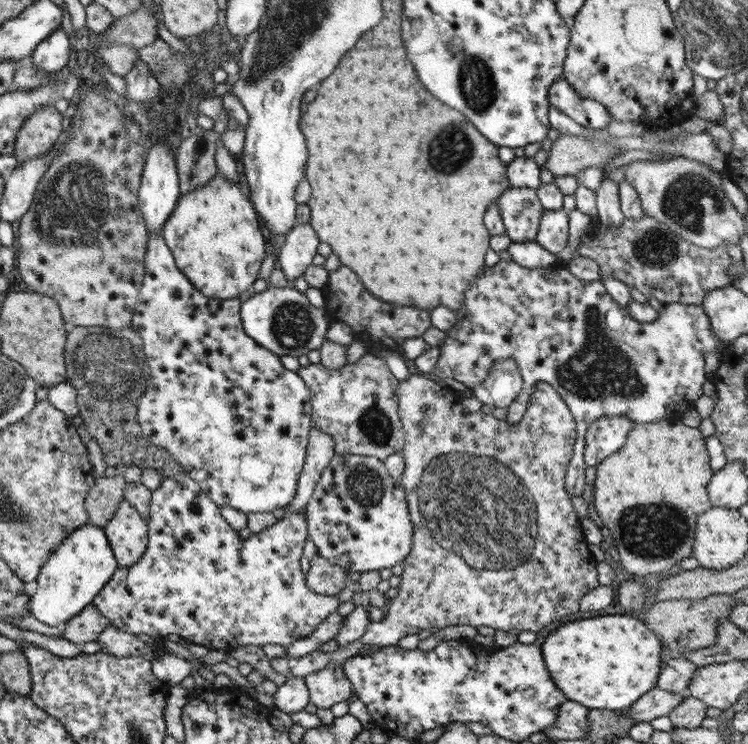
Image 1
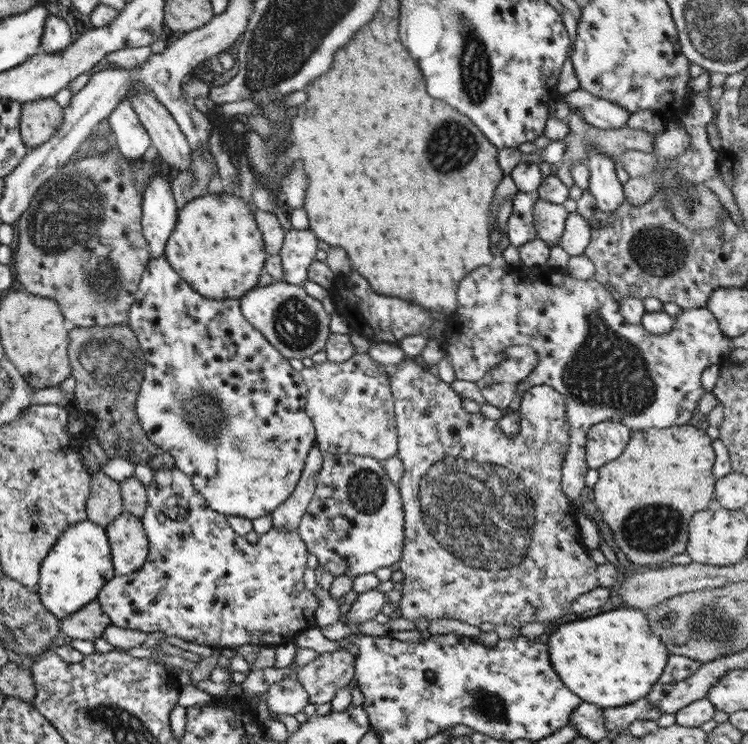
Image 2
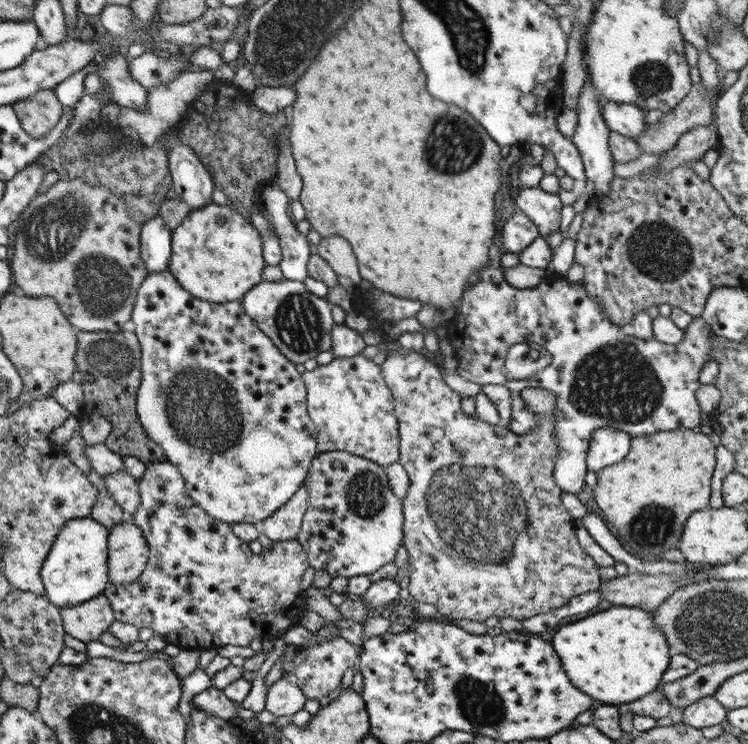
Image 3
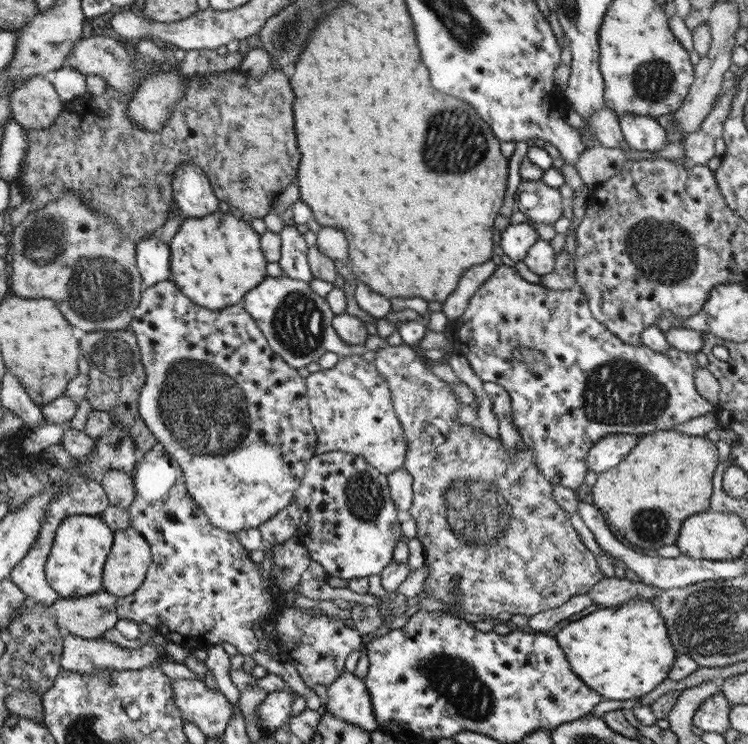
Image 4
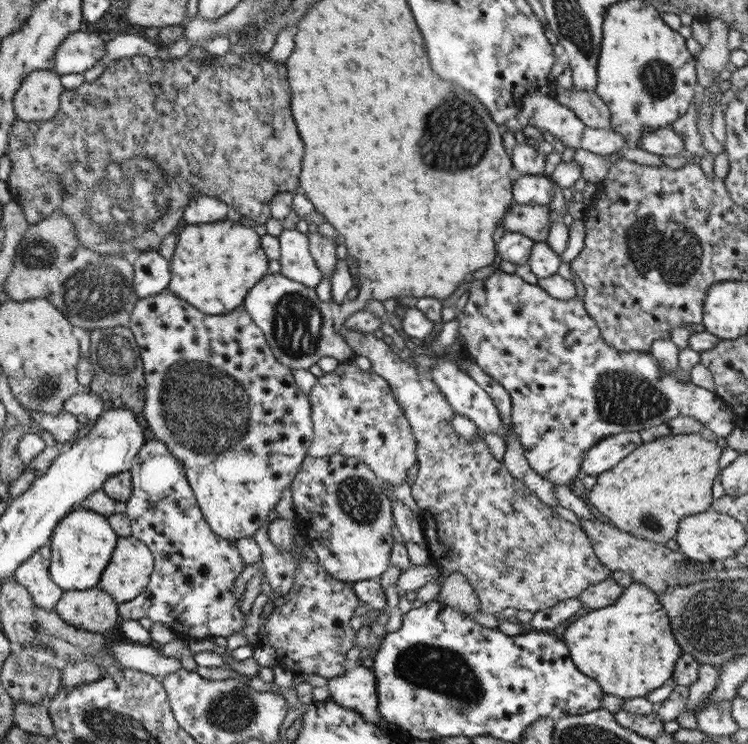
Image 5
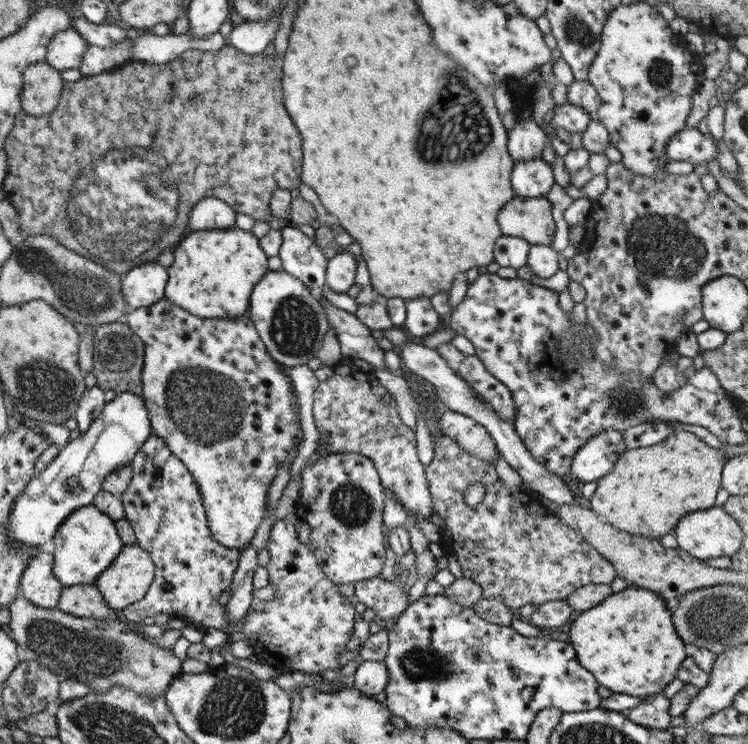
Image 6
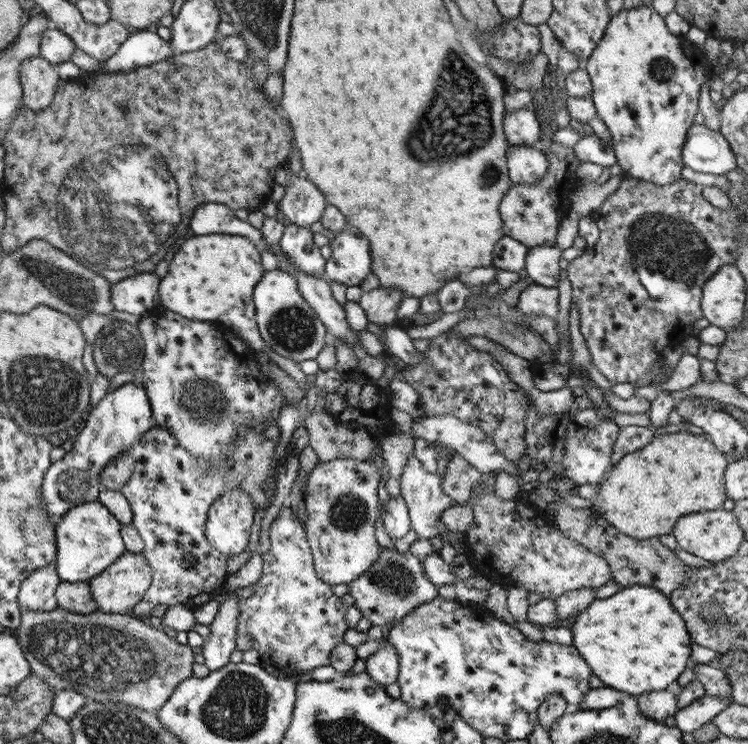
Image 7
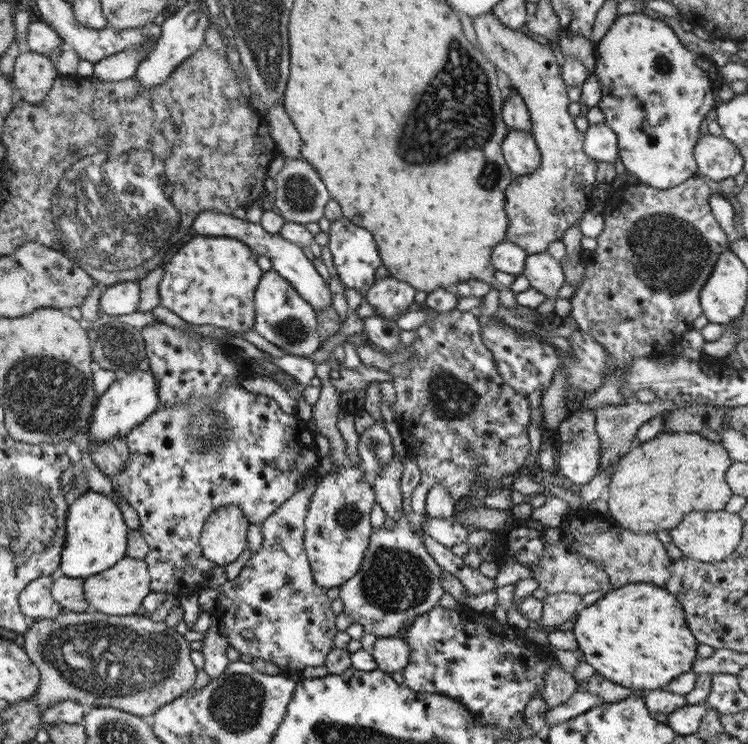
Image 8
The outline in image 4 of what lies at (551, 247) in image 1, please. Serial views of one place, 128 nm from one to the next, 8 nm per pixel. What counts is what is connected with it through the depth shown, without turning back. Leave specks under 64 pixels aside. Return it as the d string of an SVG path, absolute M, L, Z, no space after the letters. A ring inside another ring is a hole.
M524 180L515 192L516 202L522 194L536 196L536 204L530 204L530 208L522 209L527 220L531 222L542 222L543 224L554 224L562 217L562 196L558 189L546 186L541 180Z

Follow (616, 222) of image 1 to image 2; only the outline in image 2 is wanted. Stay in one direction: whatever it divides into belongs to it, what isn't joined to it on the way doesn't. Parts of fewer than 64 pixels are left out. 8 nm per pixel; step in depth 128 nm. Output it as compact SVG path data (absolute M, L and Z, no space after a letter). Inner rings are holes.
M590 149L586 162L590 170L588 190L596 199L600 212L610 212L624 201L623 183L618 180L615 160L600 149Z

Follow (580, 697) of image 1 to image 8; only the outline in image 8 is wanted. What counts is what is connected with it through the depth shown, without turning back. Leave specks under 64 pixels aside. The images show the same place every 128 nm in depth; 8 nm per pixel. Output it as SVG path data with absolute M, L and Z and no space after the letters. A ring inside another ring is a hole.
M630 583L612 589L595 604L577 613L576 623L571 630L584 659L604 678L632 689L648 692L662 689L676 676L692 669L697 658L698 641L690 632L686 617L678 598L665 587L654 583Z

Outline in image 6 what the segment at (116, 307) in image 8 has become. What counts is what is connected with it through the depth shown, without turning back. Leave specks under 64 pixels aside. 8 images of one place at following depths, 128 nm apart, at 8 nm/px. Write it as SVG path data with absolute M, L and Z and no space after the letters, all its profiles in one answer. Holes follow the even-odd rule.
M157 261L134 266L122 276L122 294L131 309L152 307L165 298L167 268Z

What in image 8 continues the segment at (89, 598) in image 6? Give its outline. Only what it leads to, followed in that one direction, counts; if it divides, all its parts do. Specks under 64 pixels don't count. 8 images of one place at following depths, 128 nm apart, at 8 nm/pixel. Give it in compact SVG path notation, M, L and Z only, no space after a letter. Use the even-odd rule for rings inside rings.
M58 574L54 576L51 596L65 611L84 612L91 610L86 598L84 598L83 583L84 579Z

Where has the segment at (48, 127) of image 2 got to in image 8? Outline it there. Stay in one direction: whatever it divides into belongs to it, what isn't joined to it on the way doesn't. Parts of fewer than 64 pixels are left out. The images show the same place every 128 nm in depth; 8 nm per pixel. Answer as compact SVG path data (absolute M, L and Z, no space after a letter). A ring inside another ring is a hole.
M28 50L16 57L13 84L20 100L39 105L54 86L58 76L60 74L55 63L48 55Z

